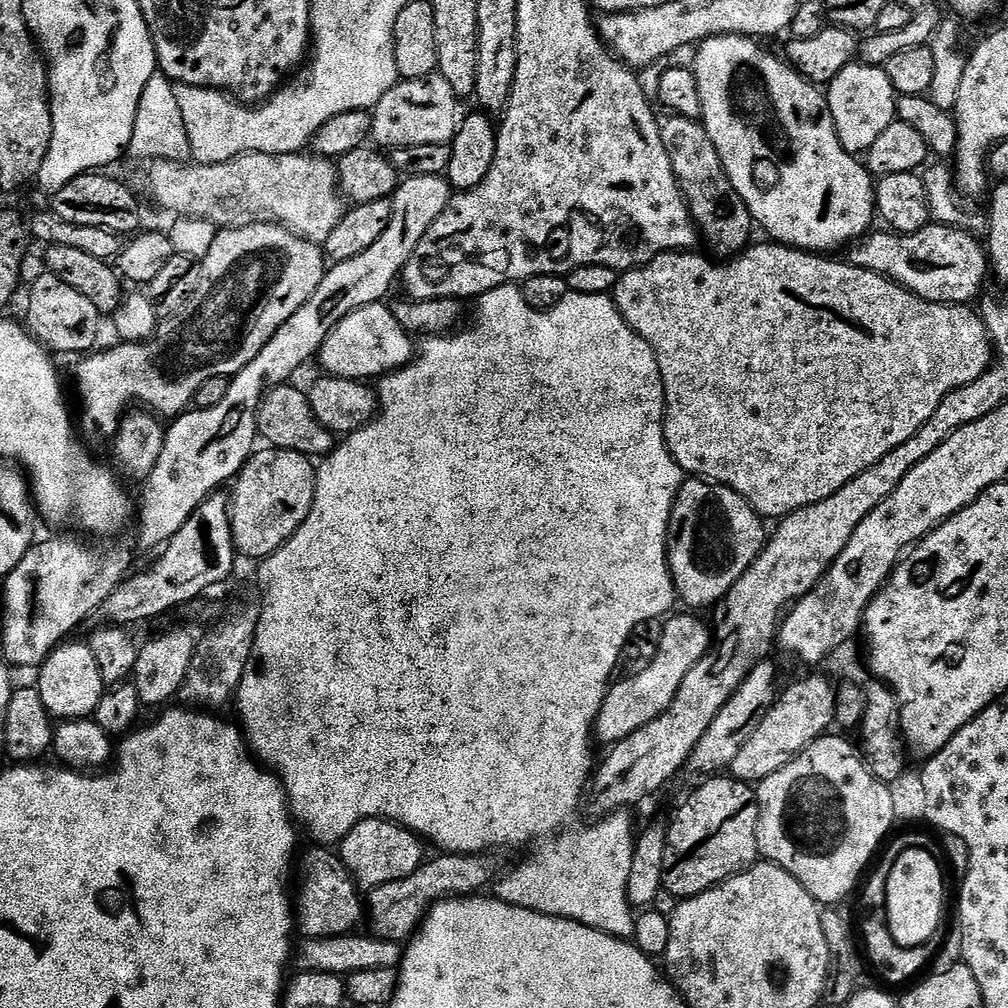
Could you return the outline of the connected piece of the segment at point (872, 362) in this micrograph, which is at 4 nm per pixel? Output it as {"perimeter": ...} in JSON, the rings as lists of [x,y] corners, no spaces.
{"perimeter":[[[753,243],[735,258],[729,259],[732,260],[729,264],[711,264],[706,257],[699,256],[699,251],[696,250],[663,252],[648,264],[643,264],[640,268],[632,268],[629,272],[623,273],[617,279],[614,299],[618,310],[622,314],[622,318],[626,318],[626,322],[652,347],[656,355],[656,361],[660,367],[660,377],[664,383],[664,437],[668,443],[670,454],[678,462],[681,470],[689,477],[710,480],[713,484],[721,484],[730,490],[734,490],[761,518],[769,518],[768,516],[783,518],[802,506],[810,506],[814,502],[822,502],[826,498],[830,498],[830,494],[842,490],[842,486],[846,486],[846,482],[858,478],[858,474],[862,474],[862,470],[874,466],[874,462],[878,462],[883,456],[890,454],[890,450],[894,450],[898,446],[902,446],[902,442],[914,438],[914,434],[918,434],[918,430],[922,426],[926,426],[926,422],[930,422],[930,414],[934,414],[934,410],[938,410],[942,398],[946,398],[948,392],[958,390],[962,386],[982,378],[982,374],[992,367],[994,353],[992,351],[992,342],[988,338],[988,327],[984,325],[979,311],[973,310],[971,307],[962,304],[930,302],[926,298],[909,292],[907,288],[903,288],[895,280],[890,280],[886,276],[879,276],[870,270],[856,268],[853,264],[849,264],[843,259],[840,259],[841,261],[832,260],[836,258],[829,258],[827,255],[815,252],[803,252],[800,248],[789,248],[787,244],[767,243]]]}

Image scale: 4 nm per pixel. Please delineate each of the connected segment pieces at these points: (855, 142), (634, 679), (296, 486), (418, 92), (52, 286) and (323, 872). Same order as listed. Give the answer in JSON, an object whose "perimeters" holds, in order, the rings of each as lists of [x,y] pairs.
{"perimeters":[[[[853,62],[826,86],[828,109],[834,122],[834,130],[847,152],[866,154],[870,146],[897,119],[898,94],[884,73],[883,67],[875,68],[863,62]]],[[[669,615],[663,621],[665,624],[660,632],[660,649],[653,654],[648,668],[634,673],[629,680],[617,679],[609,687],[594,729],[595,739],[599,743],[601,740],[605,746],[617,744],[630,738],[630,734],[642,730],[646,722],[654,722],[654,718],[661,716],[674,702],[682,686],[682,678],[686,678],[686,674],[690,674],[690,670],[694,670],[694,666],[698,666],[700,659],[708,653],[713,637],[710,628],[696,617],[699,615],[676,615]]],[[[271,446],[265,449],[265,452],[253,451],[252,457],[234,481],[236,489],[230,492],[228,518],[232,524],[232,541],[236,544],[237,553],[241,557],[249,556],[253,562],[259,562],[265,556],[274,554],[296,533],[298,526],[306,522],[316,493],[316,468],[309,457]]],[[[439,74],[421,80],[401,80],[393,88],[386,90],[376,107],[371,109],[371,139],[377,140],[375,143],[384,150],[402,146],[451,145],[458,127],[456,103],[456,91]]],[[[50,271],[34,282],[28,289],[28,309],[22,317],[29,334],[39,344],[44,345],[49,353],[80,352],[88,354],[97,347],[96,339],[100,336],[102,317],[98,306],[94,306],[78,290],[73,290],[62,282],[62,278],[54,278]]],[[[313,847],[313,852],[304,856],[304,881],[300,884],[300,893],[294,896],[294,920],[301,937],[309,940],[346,936],[357,931],[356,928],[366,916],[366,904],[358,891],[358,885],[339,855],[332,856],[327,847]]]]}

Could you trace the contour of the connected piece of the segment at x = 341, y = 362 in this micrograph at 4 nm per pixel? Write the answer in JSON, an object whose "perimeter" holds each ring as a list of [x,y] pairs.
{"perimeter":[[[381,302],[362,306],[346,314],[346,318],[342,318],[342,322],[338,322],[334,330],[330,330],[318,353],[318,361],[320,360],[327,375],[372,382],[390,372],[399,372],[412,361],[413,337],[400,325],[395,311],[386,305],[387,303]]]}

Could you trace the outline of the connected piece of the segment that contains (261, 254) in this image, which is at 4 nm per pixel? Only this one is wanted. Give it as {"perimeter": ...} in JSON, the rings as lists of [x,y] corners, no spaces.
{"perimeter":[[[251,224],[241,228],[225,228],[217,231],[209,253],[206,254],[204,259],[199,261],[199,265],[200,285],[192,296],[191,304],[185,306],[176,315],[161,319],[156,331],[147,340],[120,342],[117,343],[117,348],[108,348],[105,352],[96,350],[81,359],[84,361],[76,368],[76,384],[80,387],[80,404],[84,407],[84,413],[81,414],[80,420],[78,416],[78,428],[81,433],[84,431],[88,436],[115,437],[116,431],[120,429],[120,421],[124,419],[126,413],[133,405],[139,406],[141,409],[147,410],[160,418],[165,418],[164,416],[175,418],[192,404],[194,394],[198,390],[198,386],[202,386],[202,382],[206,382],[210,378],[218,378],[219,376],[231,378],[238,375],[247,364],[254,362],[254,358],[258,358],[258,350],[262,350],[262,346],[266,346],[266,342],[270,342],[270,338],[284,325],[286,318],[290,318],[290,314],[294,314],[294,310],[302,307],[312,297],[314,290],[318,290],[318,286],[322,282],[326,271],[326,257],[321,245],[312,244],[309,240],[296,236],[289,228],[284,228],[280,224]]]}

